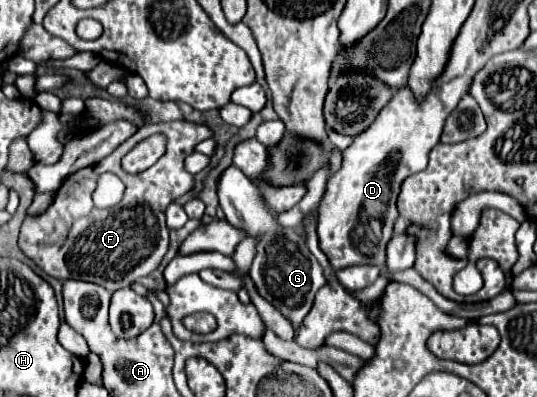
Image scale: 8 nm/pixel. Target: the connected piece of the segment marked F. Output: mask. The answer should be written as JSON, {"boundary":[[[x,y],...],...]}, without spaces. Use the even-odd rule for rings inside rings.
{"boundary":[[[160,122],[160,124],[148,124],[144,128],[140,128],[136,134],[132,134],[128,140],[124,140],[110,156],[106,156],[104,160],[100,160],[94,166],[82,168],[76,174],[68,176],[68,180],[64,180],[64,184],[60,186],[60,190],[54,194],[54,202],[36,216],[26,216],[22,230],[20,230],[20,250],[32,258],[48,276],[54,276],[58,280],[68,280],[68,278],[76,278],[76,280],[86,280],[86,282],[94,282],[104,286],[110,292],[116,292],[120,288],[128,288],[130,284],[134,284],[138,278],[152,274],[160,260],[164,258],[166,250],[168,250],[168,226],[166,226],[166,208],[170,202],[174,202],[178,196],[186,194],[192,186],[194,186],[194,178],[192,174],[186,172],[184,168],[184,158],[188,154],[194,152],[194,146],[206,138],[210,138],[212,132],[206,126],[200,124],[192,124],[192,122]],[[152,134],[164,134],[166,136],[166,152],[164,156],[150,166],[148,170],[140,172],[140,174],[128,174],[124,172],[124,168],[120,166],[120,158],[130,152],[140,140],[152,136]],[[104,172],[114,172],[126,186],[124,190],[124,198],[112,206],[112,208],[96,208],[92,202],[92,192],[96,190],[98,178]]]}

